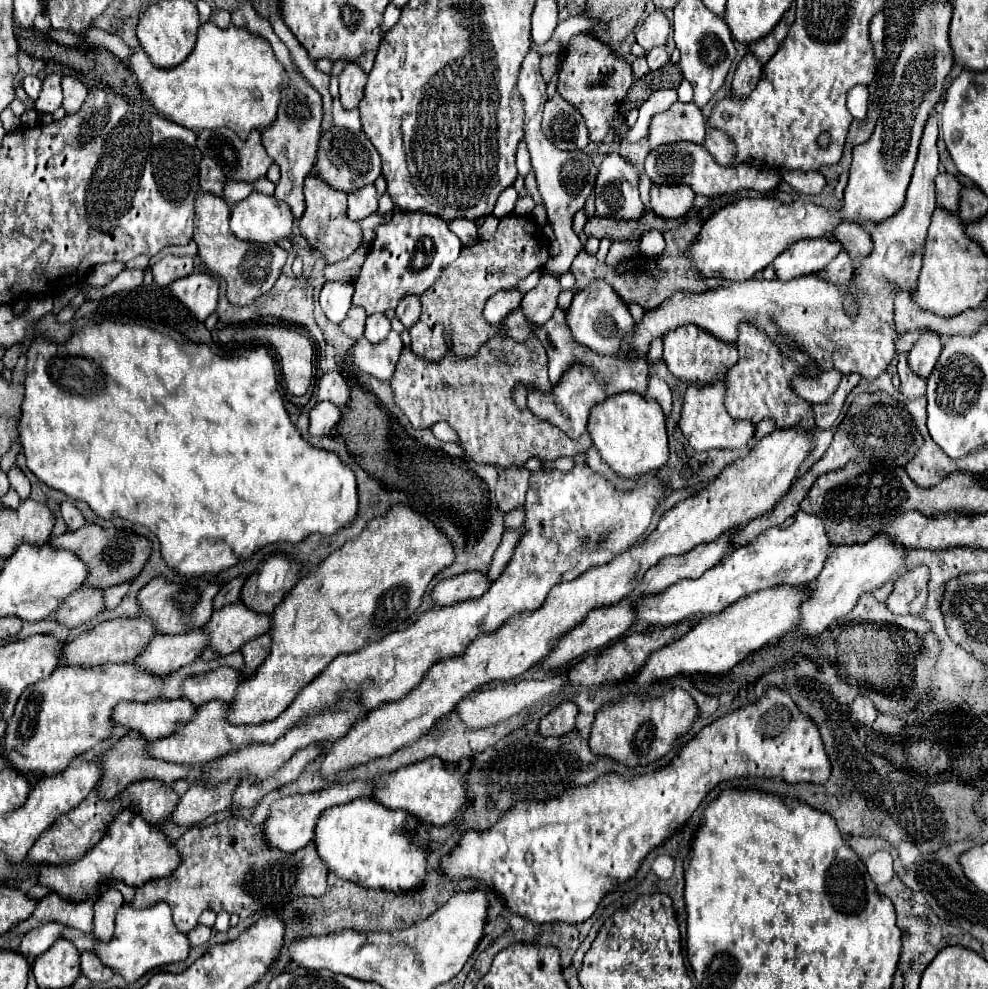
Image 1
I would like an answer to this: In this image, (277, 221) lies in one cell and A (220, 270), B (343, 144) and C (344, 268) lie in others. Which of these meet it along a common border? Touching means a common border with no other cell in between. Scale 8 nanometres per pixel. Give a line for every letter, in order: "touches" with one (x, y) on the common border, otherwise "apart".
A: touches (240, 237)
B: apart
C: apart

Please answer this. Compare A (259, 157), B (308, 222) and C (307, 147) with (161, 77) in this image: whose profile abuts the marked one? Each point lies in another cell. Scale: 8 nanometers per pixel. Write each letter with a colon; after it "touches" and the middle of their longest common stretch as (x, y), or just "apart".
A: touches (231, 129)
B: apart
C: touches (277, 59)

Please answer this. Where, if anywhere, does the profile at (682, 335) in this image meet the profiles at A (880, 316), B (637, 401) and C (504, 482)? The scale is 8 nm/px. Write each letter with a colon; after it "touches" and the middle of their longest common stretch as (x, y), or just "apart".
A: touches (703, 329)
B: apart
C: apart

